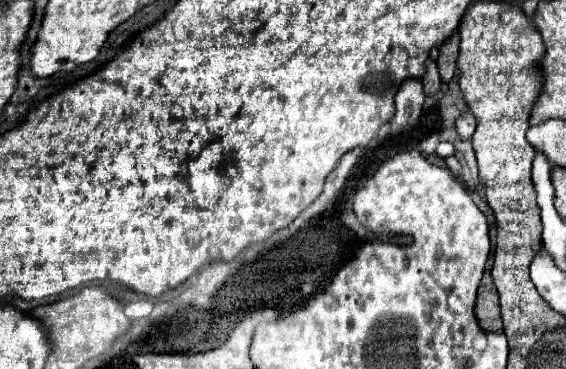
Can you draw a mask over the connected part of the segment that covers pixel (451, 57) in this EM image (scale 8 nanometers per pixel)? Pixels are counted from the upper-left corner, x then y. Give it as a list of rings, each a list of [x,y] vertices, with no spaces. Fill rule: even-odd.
[[[458,32],[450,36],[450,40],[440,48],[440,56],[438,56],[438,70],[444,82],[450,82],[458,70],[458,44],[460,44],[460,36]]]

